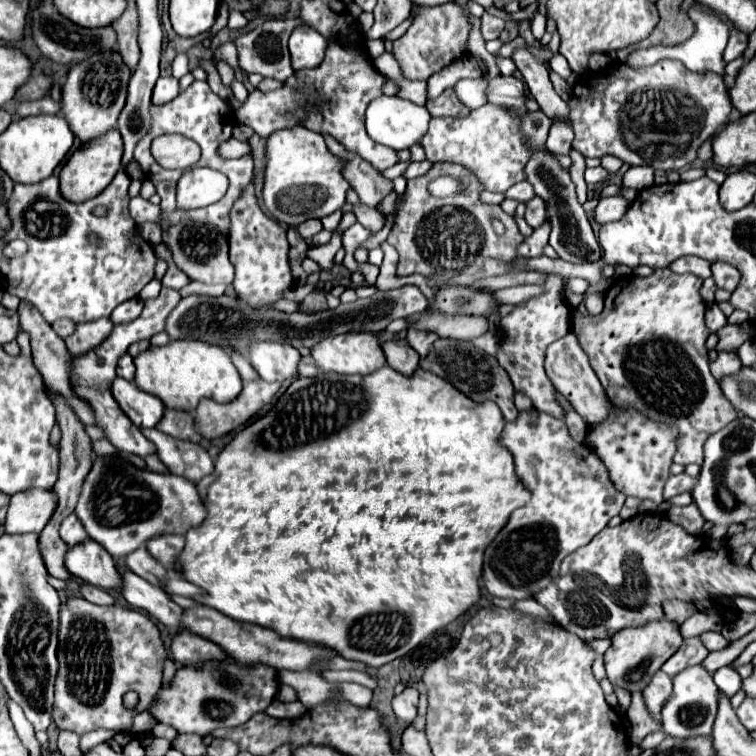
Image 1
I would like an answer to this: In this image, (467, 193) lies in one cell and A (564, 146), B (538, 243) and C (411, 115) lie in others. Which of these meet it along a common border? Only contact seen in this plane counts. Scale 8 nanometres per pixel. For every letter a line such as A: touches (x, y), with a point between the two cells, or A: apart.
A: apart
B: touches (517, 246)
C: apart

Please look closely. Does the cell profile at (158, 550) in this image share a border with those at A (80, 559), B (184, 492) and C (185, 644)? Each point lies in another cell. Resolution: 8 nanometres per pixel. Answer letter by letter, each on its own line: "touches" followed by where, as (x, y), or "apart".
A: apart
B: touches (162, 534)
C: apart

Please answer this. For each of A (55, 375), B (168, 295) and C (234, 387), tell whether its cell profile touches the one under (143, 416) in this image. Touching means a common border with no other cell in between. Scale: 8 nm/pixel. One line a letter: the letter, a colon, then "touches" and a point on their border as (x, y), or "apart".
A: apart
B: touches (121, 407)
C: touches (151, 394)

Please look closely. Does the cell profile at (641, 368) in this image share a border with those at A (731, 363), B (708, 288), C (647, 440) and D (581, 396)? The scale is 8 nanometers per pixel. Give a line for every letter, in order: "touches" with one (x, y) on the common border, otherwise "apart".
A: touches (712, 374)
B: touches (700, 294)
C: touches (653, 421)
D: touches (592, 368)

